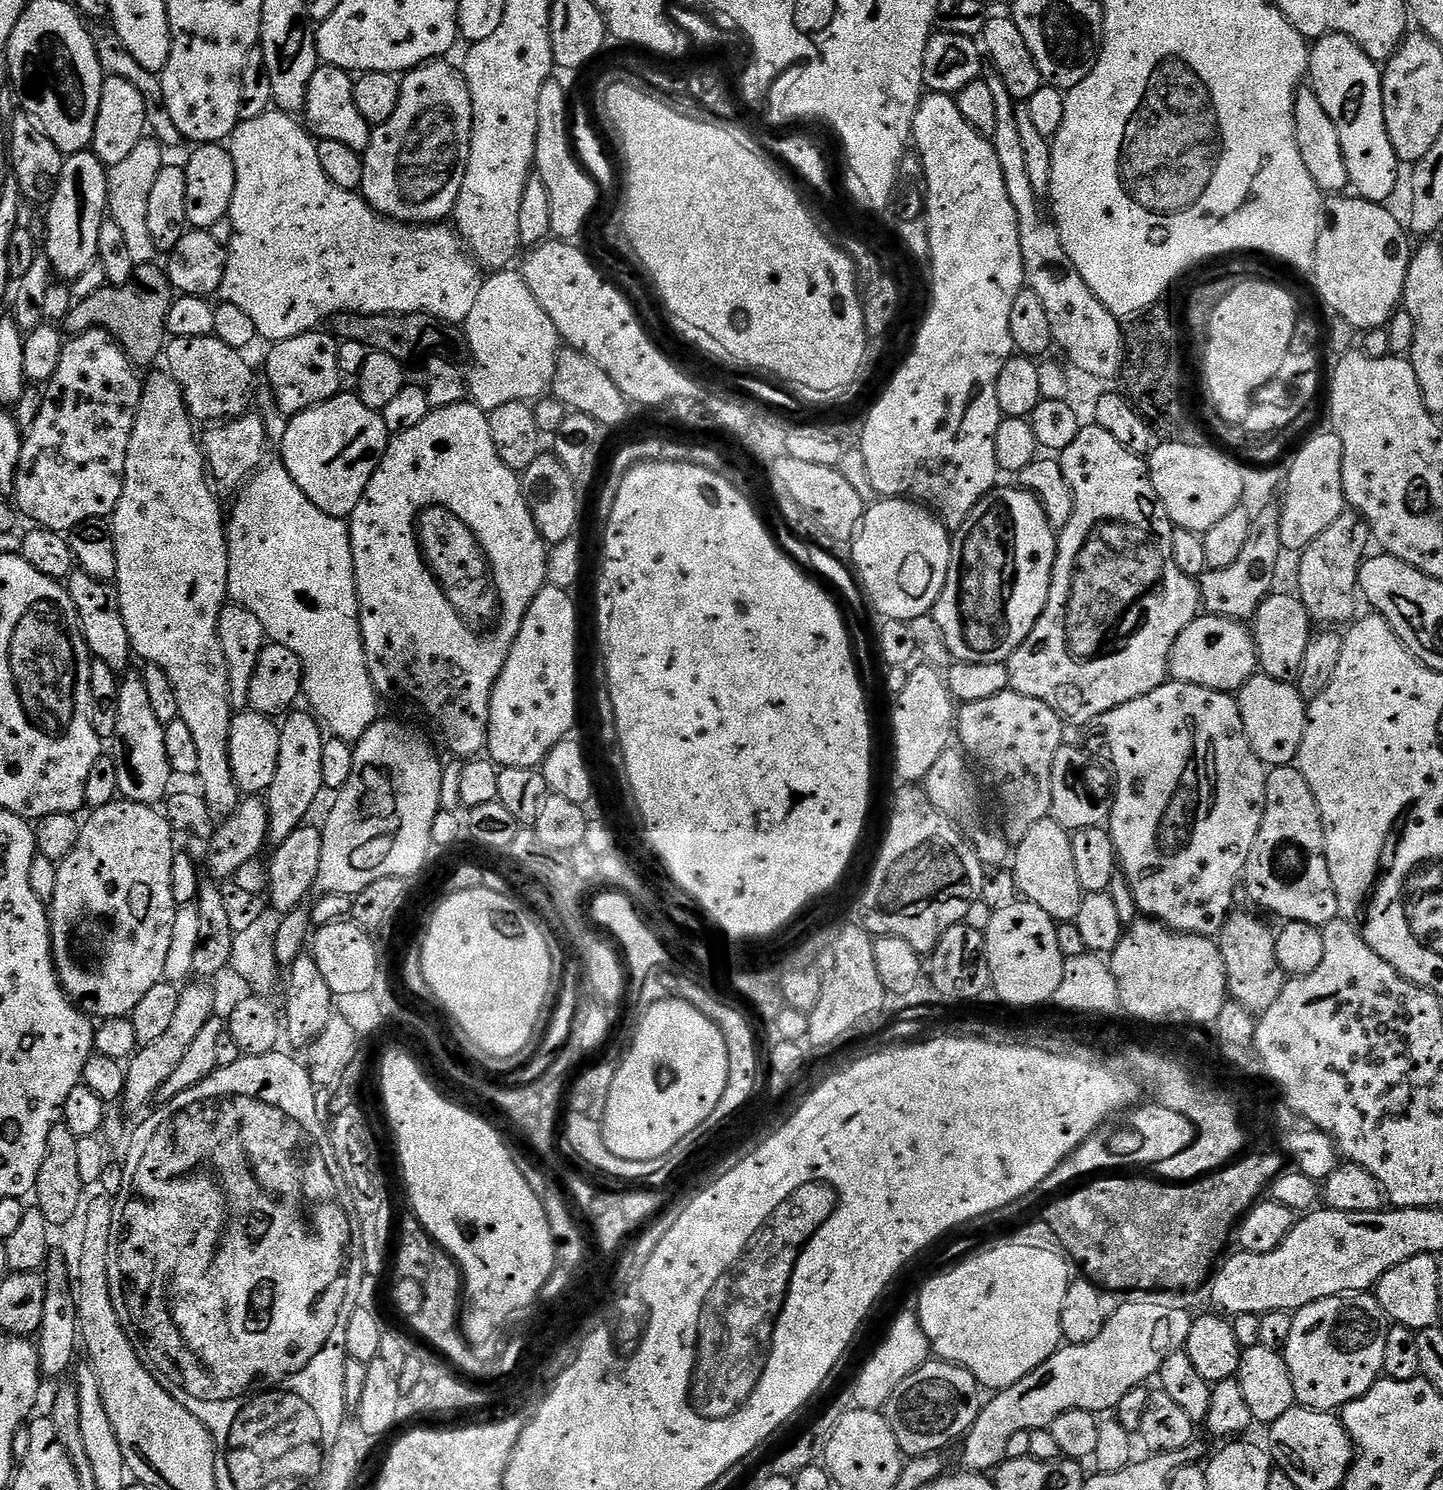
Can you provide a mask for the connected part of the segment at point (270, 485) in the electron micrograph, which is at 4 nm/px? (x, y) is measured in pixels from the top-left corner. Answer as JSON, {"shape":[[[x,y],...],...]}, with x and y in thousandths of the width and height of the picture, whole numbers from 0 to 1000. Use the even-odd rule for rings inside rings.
{"shape":[[[193,310],[184,311],[175,317],[165,332],[157,352],[160,405],[166,405],[178,413],[188,432],[198,434],[198,436],[207,439],[211,448],[209,467],[211,470],[213,469],[213,474],[222,487],[232,496],[248,497],[262,483],[262,465],[256,455],[251,431],[242,350],[220,342],[220,340],[207,329],[207,323],[201,321],[198,313]]]}

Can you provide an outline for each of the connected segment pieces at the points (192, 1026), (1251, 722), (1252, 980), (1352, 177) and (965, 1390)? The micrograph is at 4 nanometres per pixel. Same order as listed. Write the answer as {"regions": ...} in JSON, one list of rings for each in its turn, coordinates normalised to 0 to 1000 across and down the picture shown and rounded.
{"regions":[[[[136,660],[139,660],[132,661],[125,667],[125,672],[123,674],[121,672],[121,676],[116,683],[114,693],[108,698],[103,698],[101,701],[103,703],[98,703],[94,707],[94,715],[89,719],[85,736],[85,740],[89,740],[90,743],[100,744],[103,740],[105,742],[107,739],[109,732],[113,729],[115,723],[118,723],[118,721],[121,721],[125,709],[128,708],[128,705],[132,702],[132,699],[134,699],[134,697],[137,697],[140,689],[143,689],[143,686],[148,684],[149,679],[147,679],[150,677],[150,668],[141,661],[143,660]]],[[[875,452],[869,453],[860,460],[857,473],[861,479],[863,495],[876,513],[893,514],[900,508],[906,476],[897,458],[886,458]]],[[[854,611],[844,627],[844,633],[847,646],[850,648],[852,669],[868,681],[872,681],[880,678],[880,675],[886,672],[886,667],[888,667],[891,656],[888,648],[886,648],[884,626],[879,623],[870,615],[871,613],[868,612]]],[[[930,23],[916,24],[909,30],[906,36],[906,53],[908,54],[909,61],[913,63],[913,68],[916,68],[919,77],[922,77],[922,82],[924,82],[927,87],[927,93],[930,95],[930,106],[933,106],[936,128],[943,134],[961,138],[962,134],[967,129],[972,108],[966,103],[966,98],[963,98],[963,90],[960,90],[959,66],[958,66],[959,54],[954,41],[950,40],[935,24]]],[[[651,911],[644,912],[631,925],[625,925],[620,936],[617,936],[611,947],[622,965],[622,970],[627,978],[641,977],[645,974],[653,974],[658,970],[670,964],[676,956],[681,944],[681,932],[675,922],[663,915]]]]}

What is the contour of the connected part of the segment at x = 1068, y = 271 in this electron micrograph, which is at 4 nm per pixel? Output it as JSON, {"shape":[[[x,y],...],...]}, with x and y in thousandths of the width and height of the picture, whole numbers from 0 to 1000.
{"shape":[[[687,50],[684,52],[684,55],[689,62],[689,80],[692,81],[686,93],[694,111],[694,119],[697,121],[697,130],[700,130],[700,138],[703,138],[703,144],[705,144],[705,160],[708,162],[708,179],[712,195],[719,197],[722,206],[728,213],[730,232],[740,238],[739,244],[747,248],[753,248],[759,254],[770,256],[770,252],[777,252],[779,246],[779,221],[777,215],[769,211],[769,208],[766,208],[761,200],[758,200],[755,192],[753,192],[750,184],[747,184],[744,176],[742,176],[739,168],[736,168],[736,160],[731,150],[725,147],[724,140],[723,142],[721,140],[721,132],[714,122],[708,92],[705,91],[705,68],[701,66],[700,60],[697,60],[694,52]]]}

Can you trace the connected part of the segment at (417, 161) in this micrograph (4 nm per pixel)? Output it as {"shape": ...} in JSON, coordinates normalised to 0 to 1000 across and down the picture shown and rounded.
{"shape":[[[310,40],[292,43],[277,54],[277,65],[273,77],[267,83],[258,86],[255,99],[251,103],[252,116],[249,128],[263,145],[281,152],[304,150],[315,143],[317,130],[324,115],[327,95],[327,69],[321,48]]]}

